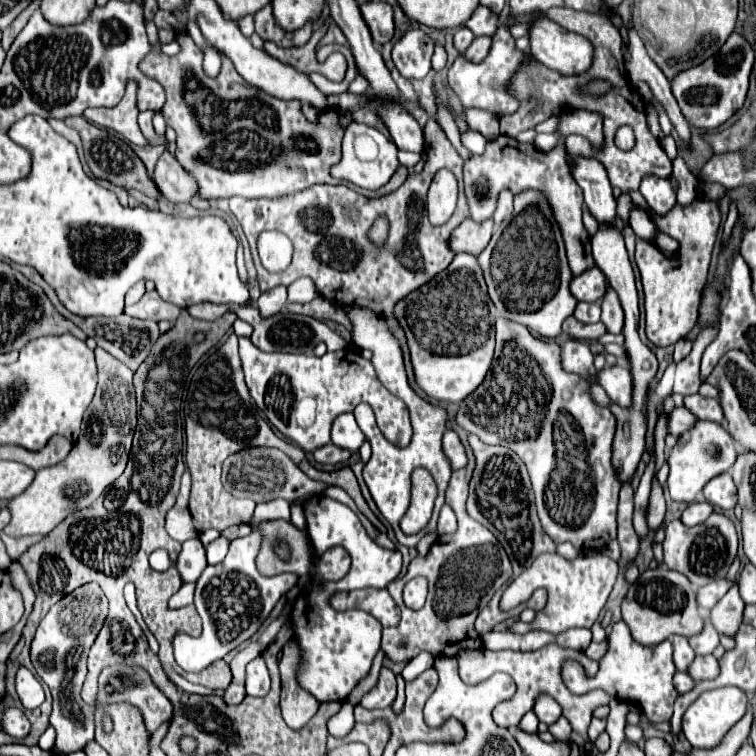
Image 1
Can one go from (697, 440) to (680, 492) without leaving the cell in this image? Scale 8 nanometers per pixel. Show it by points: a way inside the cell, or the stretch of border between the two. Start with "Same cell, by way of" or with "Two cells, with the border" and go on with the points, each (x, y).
Same cell, by way of (696, 466)

